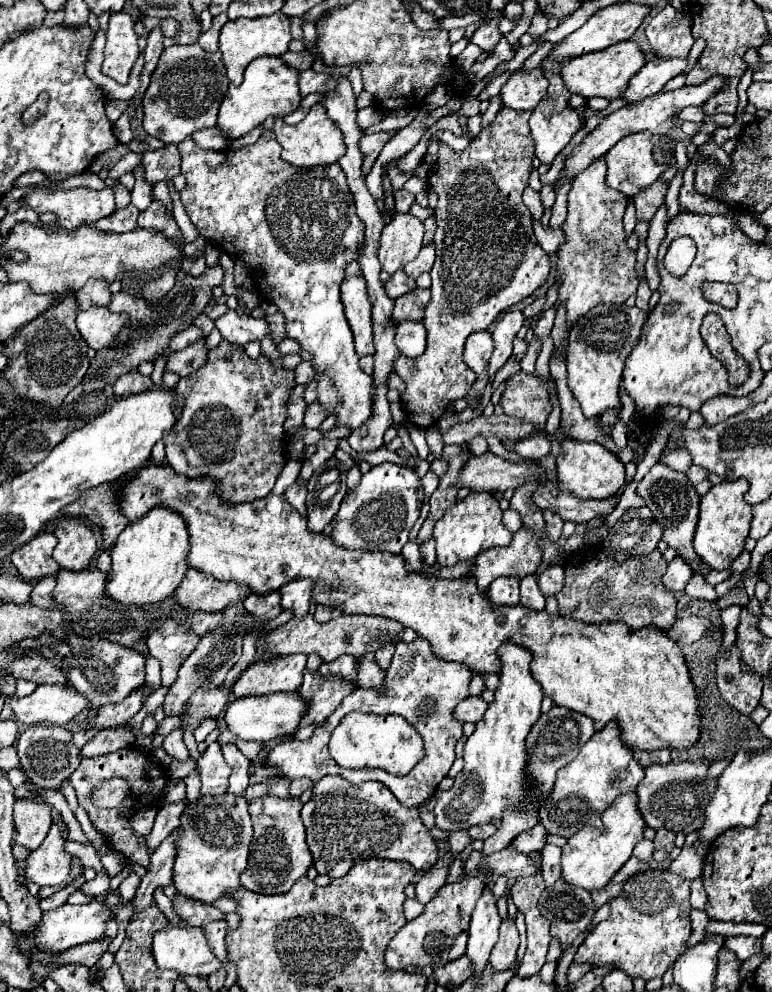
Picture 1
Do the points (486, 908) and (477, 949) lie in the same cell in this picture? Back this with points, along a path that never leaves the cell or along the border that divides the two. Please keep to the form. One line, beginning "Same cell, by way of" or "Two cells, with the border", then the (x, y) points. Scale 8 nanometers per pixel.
Same cell, by way of (475, 929)

